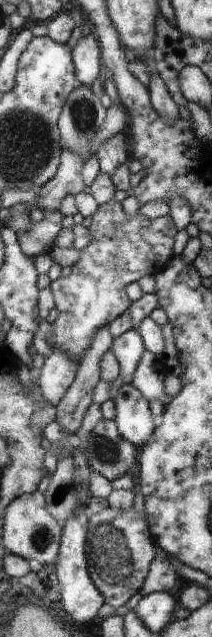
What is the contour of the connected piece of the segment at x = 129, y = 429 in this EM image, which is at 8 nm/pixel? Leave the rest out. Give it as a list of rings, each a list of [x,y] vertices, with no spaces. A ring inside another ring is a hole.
[[[123,383],[114,398],[115,418],[120,434],[143,448],[155,430],[148,400],[131,383]]]

